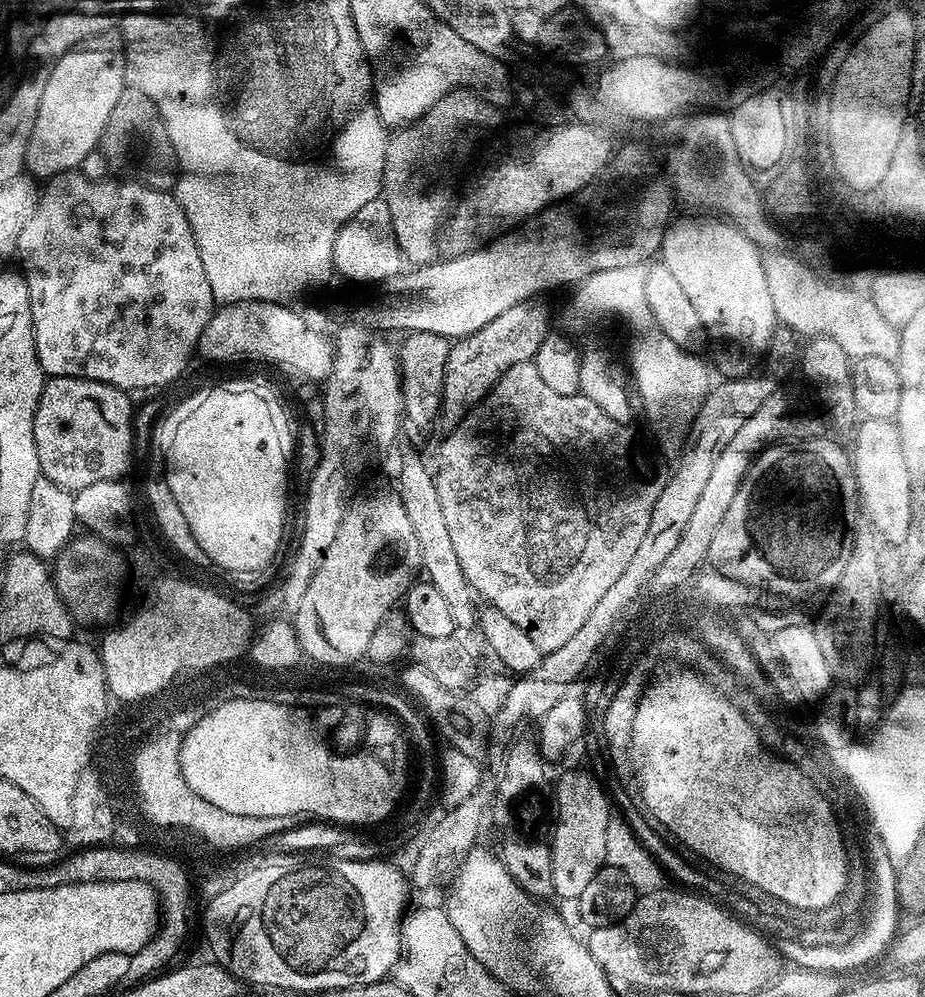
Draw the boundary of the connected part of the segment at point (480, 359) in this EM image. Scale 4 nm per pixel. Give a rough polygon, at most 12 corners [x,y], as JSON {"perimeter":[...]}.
{"perimeter":[[540,298],[452,344],[439,427],[459,426],[550,333]]}

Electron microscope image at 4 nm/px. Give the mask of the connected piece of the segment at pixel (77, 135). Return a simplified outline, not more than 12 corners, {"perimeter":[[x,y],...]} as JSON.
{"perimeter":[[101,34],[48,70],[24,167],[40,182],[97,151],[126,87]]}

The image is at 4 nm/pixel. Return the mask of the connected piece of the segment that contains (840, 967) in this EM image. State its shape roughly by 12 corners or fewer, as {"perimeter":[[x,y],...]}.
{"perimeter":[[869,831],[872,916],[850,946],[802,952],[801,968],[846,974],[887,953],[900,929],[897,865]]}

